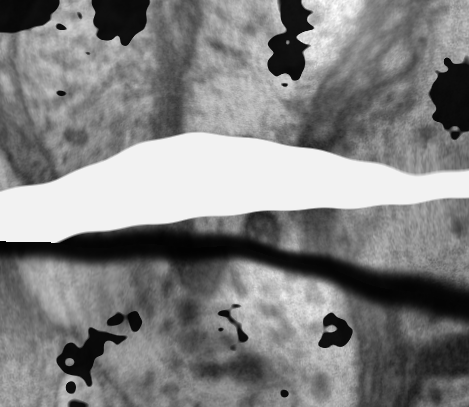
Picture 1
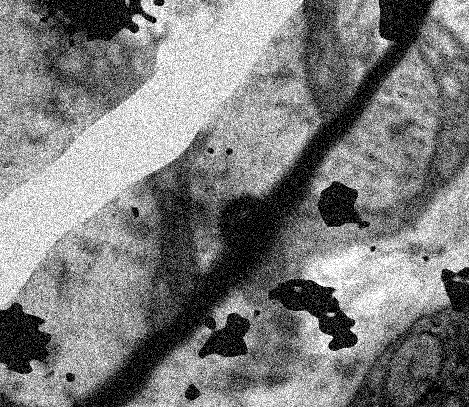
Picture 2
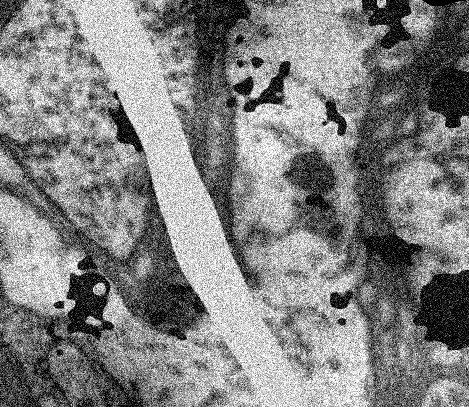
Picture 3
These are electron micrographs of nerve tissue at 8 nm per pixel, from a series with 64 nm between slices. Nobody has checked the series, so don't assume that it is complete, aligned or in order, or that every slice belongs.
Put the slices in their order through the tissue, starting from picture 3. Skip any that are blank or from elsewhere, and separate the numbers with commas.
3, 1, 2

